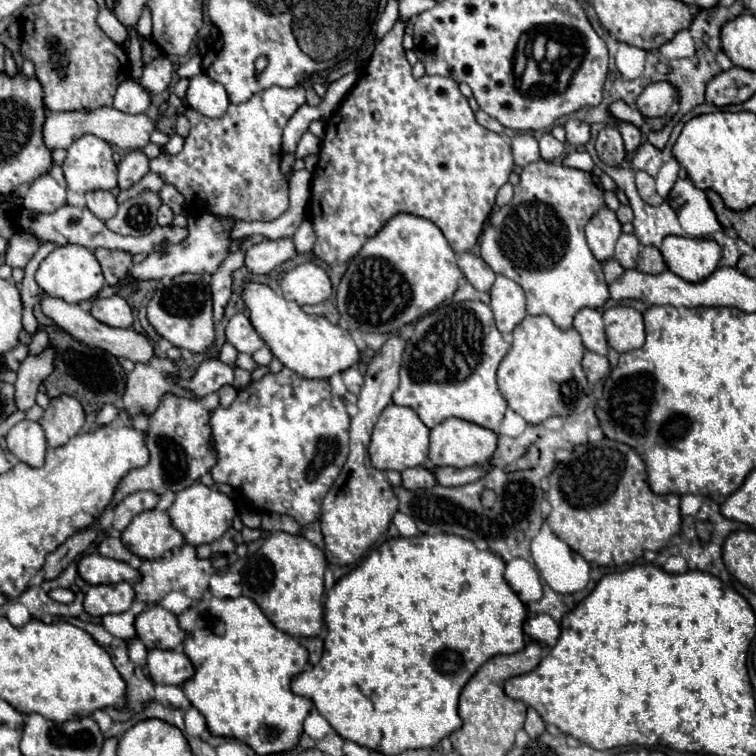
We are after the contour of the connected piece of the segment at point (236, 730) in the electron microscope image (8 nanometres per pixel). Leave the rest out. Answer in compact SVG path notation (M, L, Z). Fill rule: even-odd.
M248 597L194 601L188 611L178 615L178 623L186 633L184 653L196 669L182 691L204 715L208 731L238 739L258 755L294 749L312 701L294 695L290 683L308 665L308 651L294 637L276 629Z

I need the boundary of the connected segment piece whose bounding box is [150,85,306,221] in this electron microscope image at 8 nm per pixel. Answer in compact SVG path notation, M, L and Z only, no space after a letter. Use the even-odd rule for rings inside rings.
M302 85L282 89L270 87L252 95L248 101L230 105L224 117L210 119L200 115L194 109L186 109L186 117L192 125L188 139L184 141L184 149L178 155L160 153L156 159L150 161L150 171L158 173L164 183L172 183L182 195L192 201L192 205L204 207L214 215L234 217L240 221L274 221L288 209L288 181L280 173L280 159L282 159L282 129L286 127L288 119L296 113L300 105L306 103L306 91Z

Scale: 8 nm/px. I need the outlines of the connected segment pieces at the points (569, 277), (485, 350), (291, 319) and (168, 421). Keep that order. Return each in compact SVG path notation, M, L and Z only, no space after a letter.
M544 159L530 163L520 173L520 183L514 187L512 201L490 213L490 219L480 235L482 259L494 267L494 273L514 279L524 289L530 315L548 315L556 327L570 329L572 319L580 309L600 309L610 297L602 265L594 259L584 235L586 223L600 207L604 207L604 189L596 175Z
M486 303L444 305L416 323L404 349L400 387L392 401L414 409L428 429L448 417L458 417L496 431L508 407L496 385L496 369L508 349L510 345L496 329L492 309Z
M244 283L242 301L246 305L252 327L256 329L260 339L270 347L272 355L280 359L284 367L296 371L302 377L328 379L334 373L352 367L360 359L360 351L346 329L332 325L324 317L304 313L298 303L286 301L264 283Z
M218 393L204 399L184 399L164 395L160 407L150 415L150 427L146 429L146 445L150 451L150 463L146 467L130 471L112 499L112 507L118 505L126 495L136 491L156 491L158 495L172 491L178 493L196 483L204 473L216 465L216 453L212 447L212 435L208 415L218 407Z

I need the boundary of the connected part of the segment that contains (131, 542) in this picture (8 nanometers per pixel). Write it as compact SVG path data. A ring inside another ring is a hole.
M158 509L142 511L136 515L132 523L122 531L120 541L140 559L160 559L184 543L182 535L172 527L168 513Z

